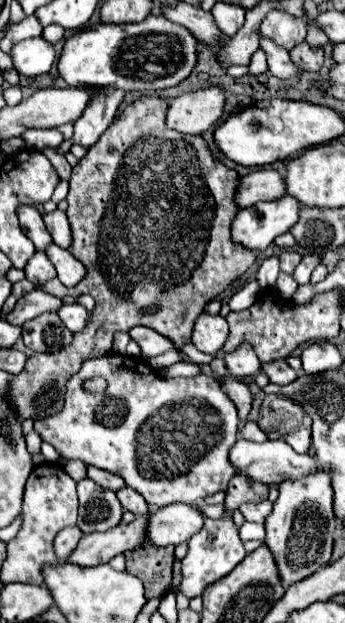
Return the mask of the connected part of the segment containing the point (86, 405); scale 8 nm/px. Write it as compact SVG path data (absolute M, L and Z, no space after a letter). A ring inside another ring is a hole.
M107 354L107 356L101 356L101 358L95 358L95 360L85 360L81 370L77 374L71 376L71 380L67 382L67 392L65 392L65 410L59 412L59 414L53 414L53 416L47 416L43 420L35 420L35 432L41 436L43 442L49 442L53 444L61 458L77 458L81 462L85 462L87 466L95 466L95 468L101 468L101 470L107 470L107 472L113 472L117 476L123 476L125 484L131 486L133 490L137 490L145 502L149 506L169 506L173 502L183 502L183 504L195 504L197 500L209 496L209 494L215 494L219 490L225 490L229 480L235 476L235 468L231 466L229 462L229 448L235 444L235 430L239 428L239 418L237 418L237 408L235 404L227 398L227 394L221 390L221 384L217 378L213 376L205 376L205 374L199 374L195 378L161 378L157 376L149 364L145 364L145 360L141 358L129 358L129 356L121 356L121 354ZM87 376L101 376L107 380L107 392L101 396L101 394L89 394L89 392L83 392L81 390L81 382L87 378Z

